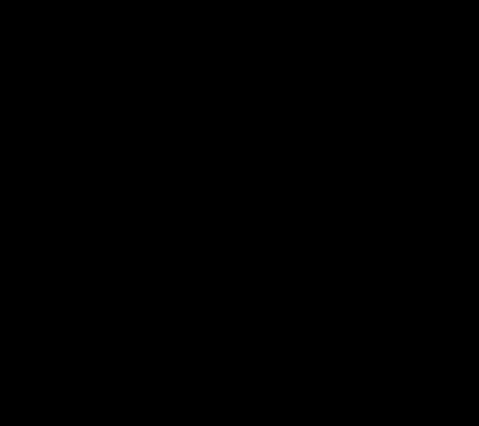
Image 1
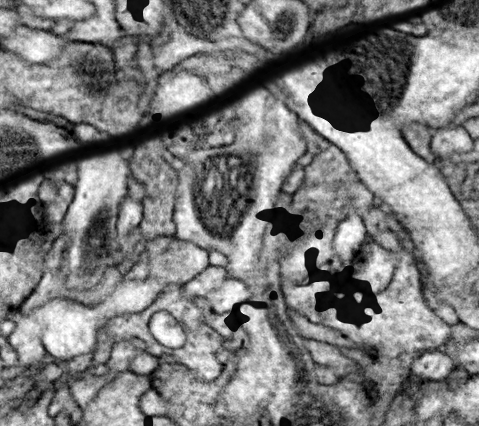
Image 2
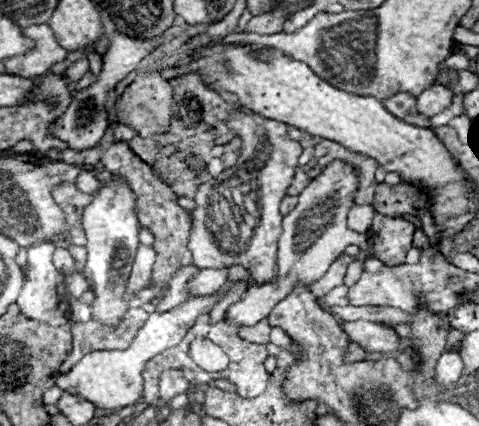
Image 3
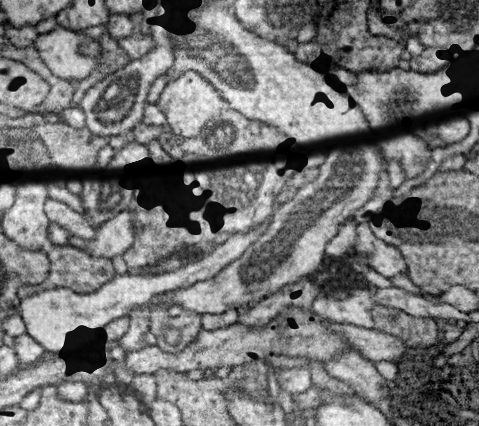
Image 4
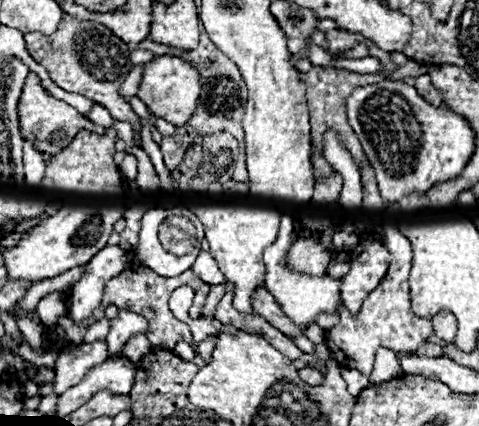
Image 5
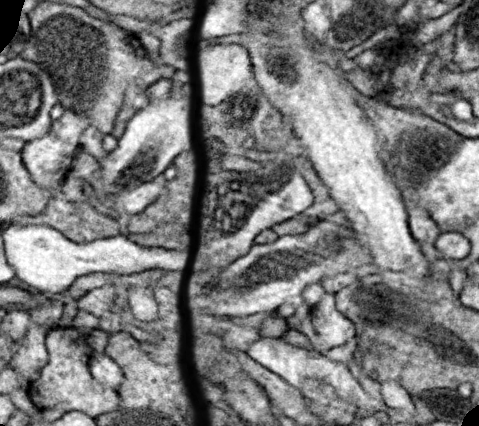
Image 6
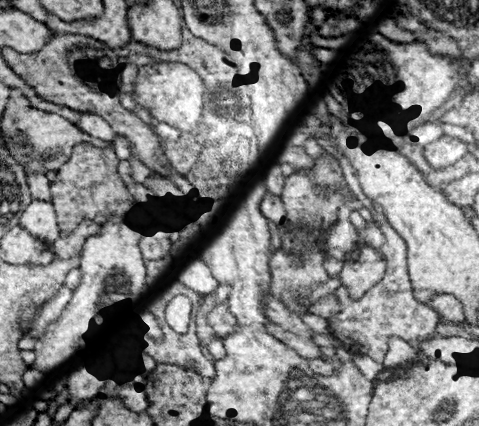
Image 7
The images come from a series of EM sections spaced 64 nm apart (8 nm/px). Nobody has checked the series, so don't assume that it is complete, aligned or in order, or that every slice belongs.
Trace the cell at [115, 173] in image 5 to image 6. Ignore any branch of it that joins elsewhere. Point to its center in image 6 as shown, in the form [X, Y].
[136, 99]

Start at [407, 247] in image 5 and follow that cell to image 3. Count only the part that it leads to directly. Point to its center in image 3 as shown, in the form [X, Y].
[437, 280]

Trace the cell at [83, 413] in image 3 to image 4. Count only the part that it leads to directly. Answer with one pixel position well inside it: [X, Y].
[30, 351]

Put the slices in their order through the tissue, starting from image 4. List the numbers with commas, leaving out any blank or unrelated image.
4, 6, 3, 2, 7, 5

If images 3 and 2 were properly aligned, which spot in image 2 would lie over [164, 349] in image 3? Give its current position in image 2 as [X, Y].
[126, 313]

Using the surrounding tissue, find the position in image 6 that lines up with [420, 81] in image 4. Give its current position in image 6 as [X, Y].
[455, 142]

